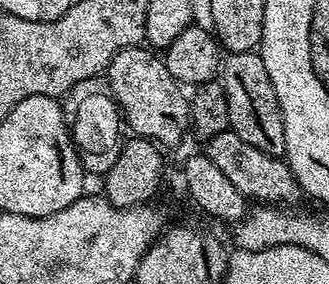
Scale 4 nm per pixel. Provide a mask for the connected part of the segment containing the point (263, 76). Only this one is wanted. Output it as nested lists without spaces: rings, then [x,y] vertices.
[[[247,50],[237,54],[228,54],[222,62],[222,81],[226,92],[226,105],[230,107],[230,120],[228,125],[246,144],[258,148],[258,152],[266,152],[275,158],[284,158],[286,148],[286,132],[282,124],[282,112],[278,104],[278,96],[274,96],[274,84],[270,84],[270,72],[266,72],[266,64],[259,53]]]

